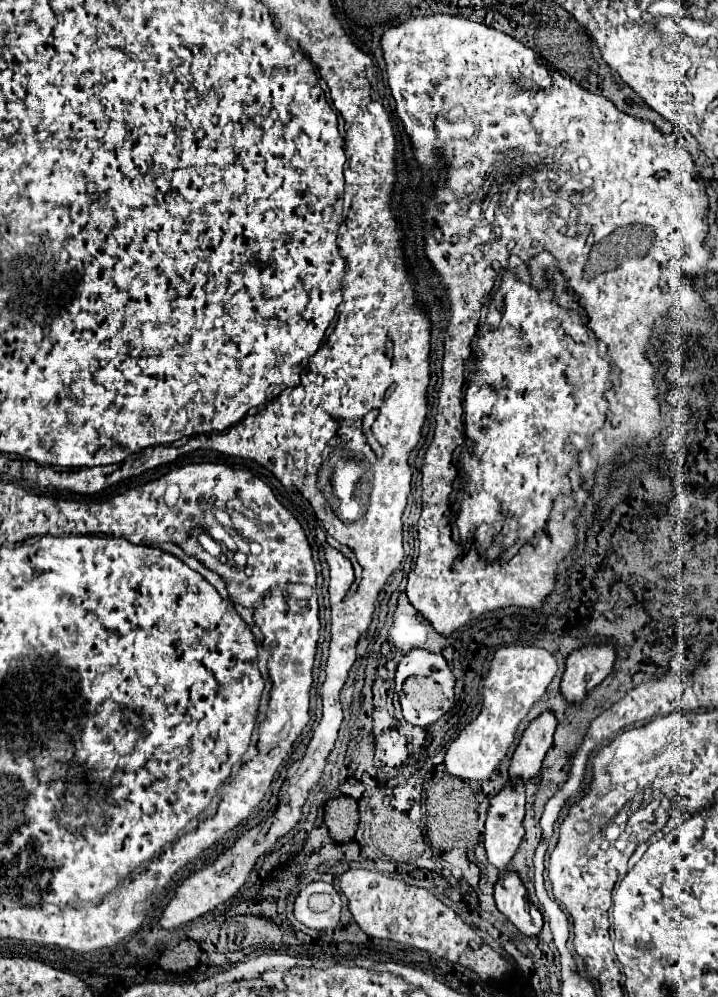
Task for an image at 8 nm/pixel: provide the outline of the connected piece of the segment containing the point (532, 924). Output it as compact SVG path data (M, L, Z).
M504 871L494 885L494 899L500 909L520 933L536 937L542 931L542 913L530 901L528 891L514 871Z

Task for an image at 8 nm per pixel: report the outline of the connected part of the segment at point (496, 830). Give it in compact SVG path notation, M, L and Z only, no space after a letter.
M524 783L506 785L490 799L486 817L486 853L488 861L504 871L514 857L524 835Z

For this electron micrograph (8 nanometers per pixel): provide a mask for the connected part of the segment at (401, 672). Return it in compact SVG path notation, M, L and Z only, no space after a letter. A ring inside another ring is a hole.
M420 648L408 651L402 661L396 667L396 691L402 695L402 685L408 677L420 675L420 677L430 677L436 681L440 687L444 685L454 685L454 675L446 663L446 659L440 653L430 653Z

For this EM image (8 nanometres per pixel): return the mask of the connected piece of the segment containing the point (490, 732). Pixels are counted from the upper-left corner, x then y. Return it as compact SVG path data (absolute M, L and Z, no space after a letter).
M520 645L500 647L492 657L488 675L484 677L482 709L478 717L468 723L450 743L444 755L446 771L464 781L488 779L498 763L504 759L510 743L514 741L514 733L520 721L526 717L530 707L544 695L546 687L556 675L556 669L556 659L546 649Z

